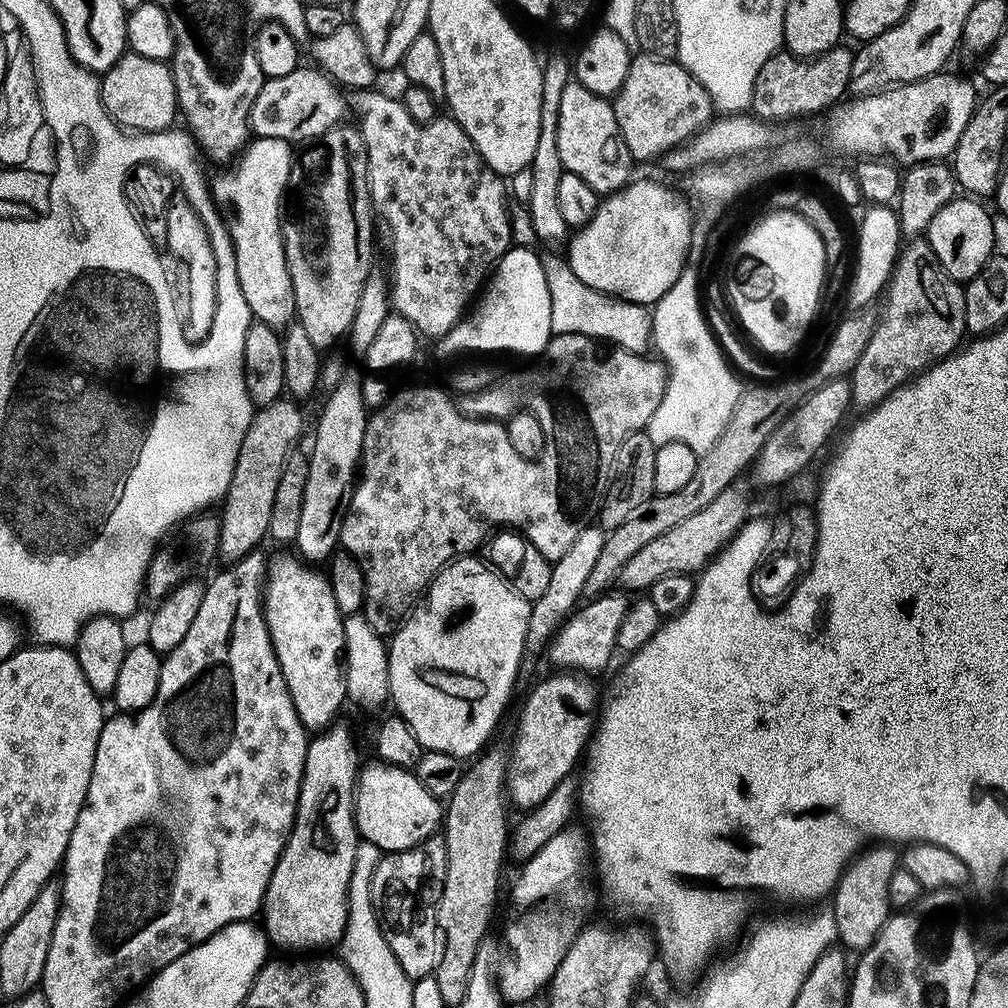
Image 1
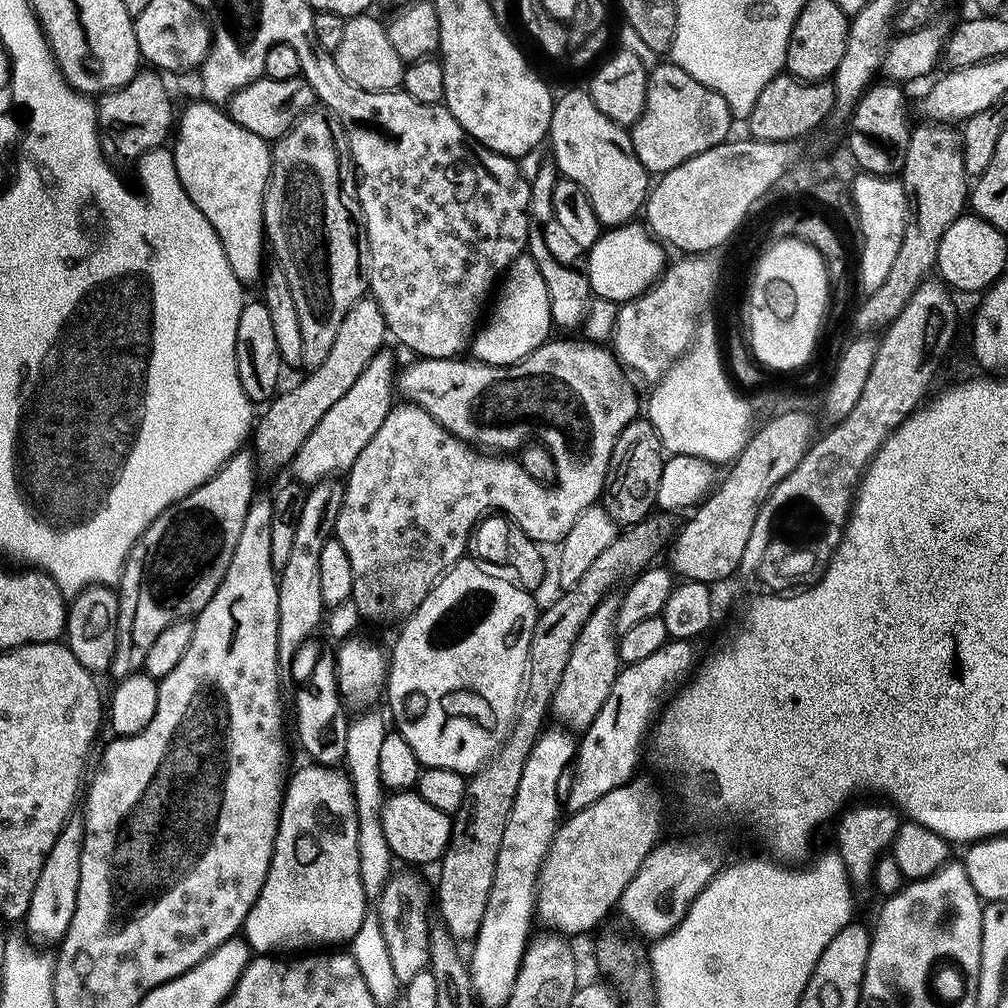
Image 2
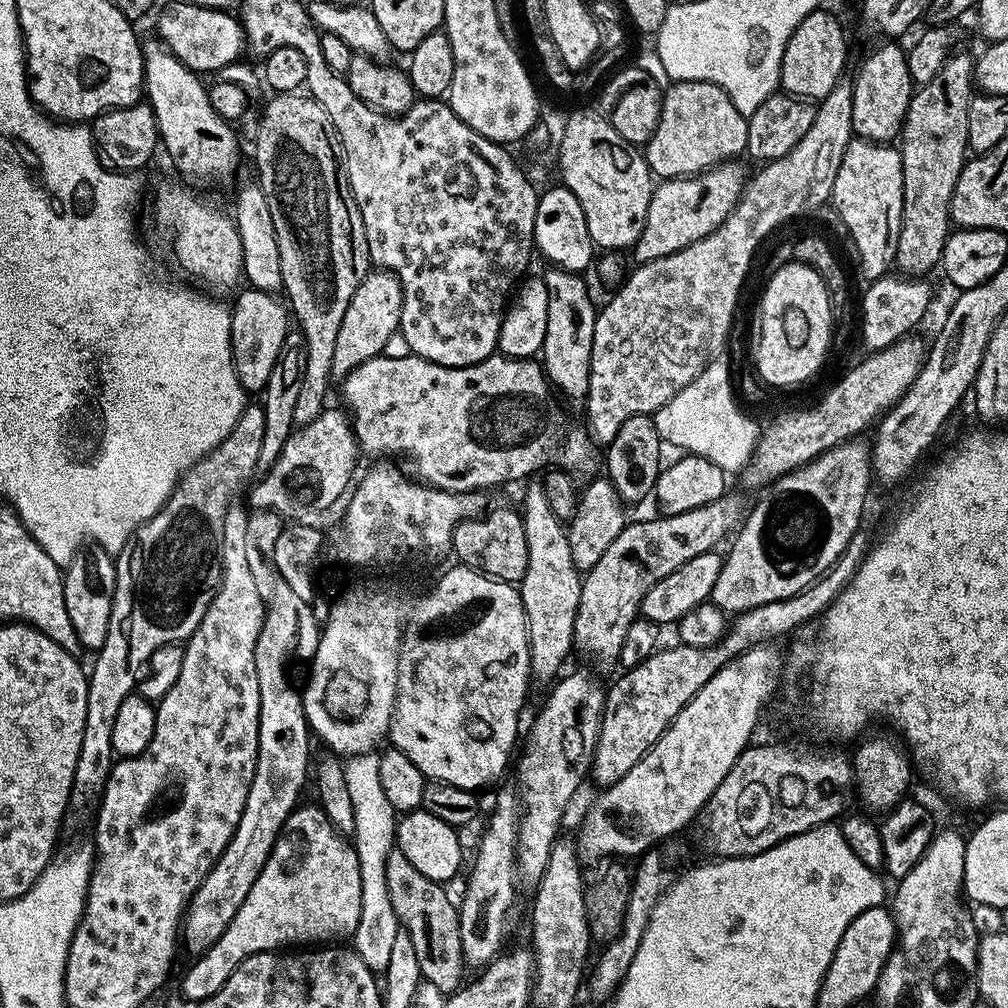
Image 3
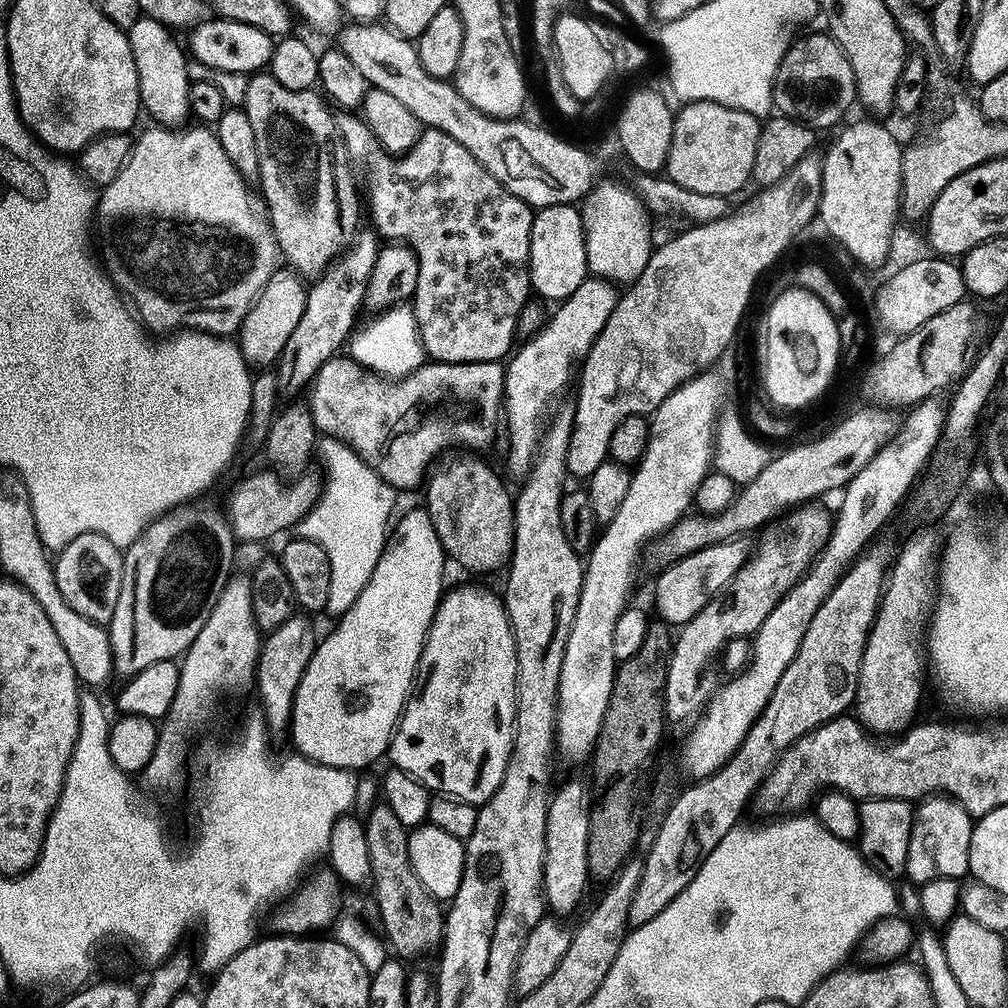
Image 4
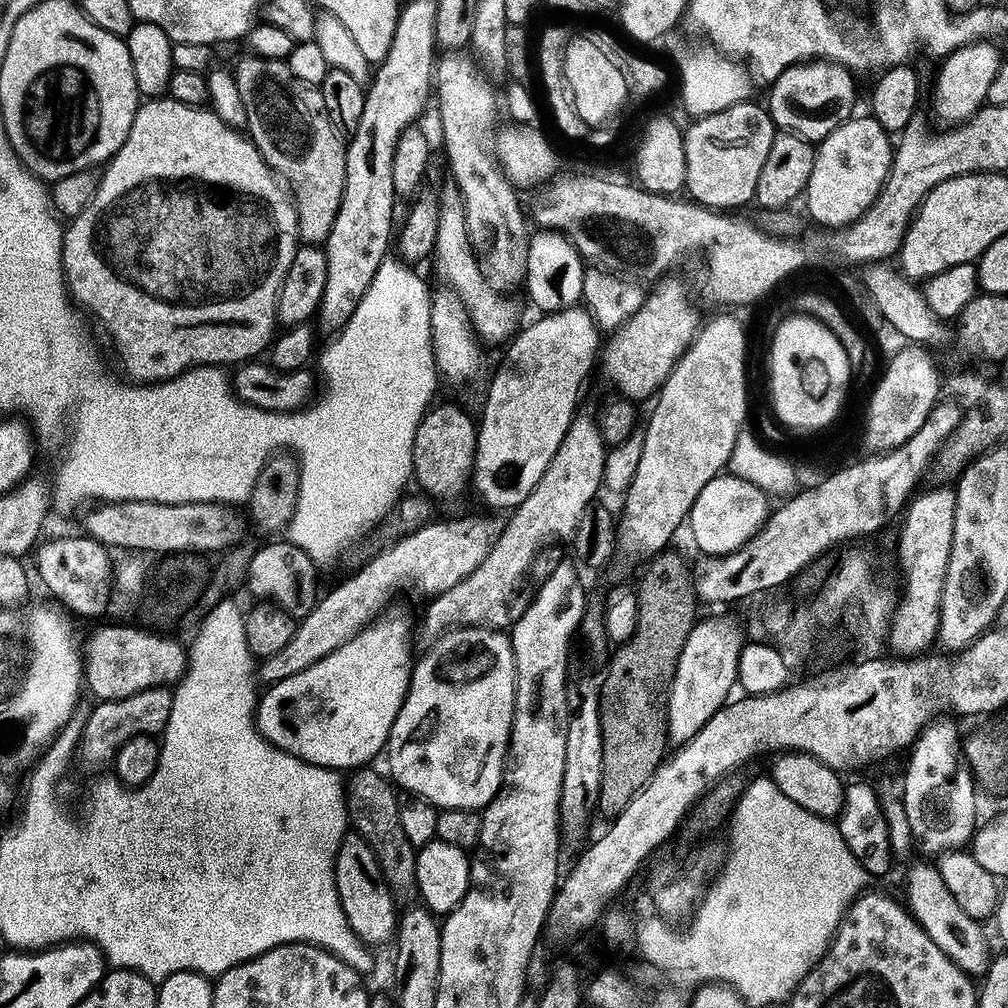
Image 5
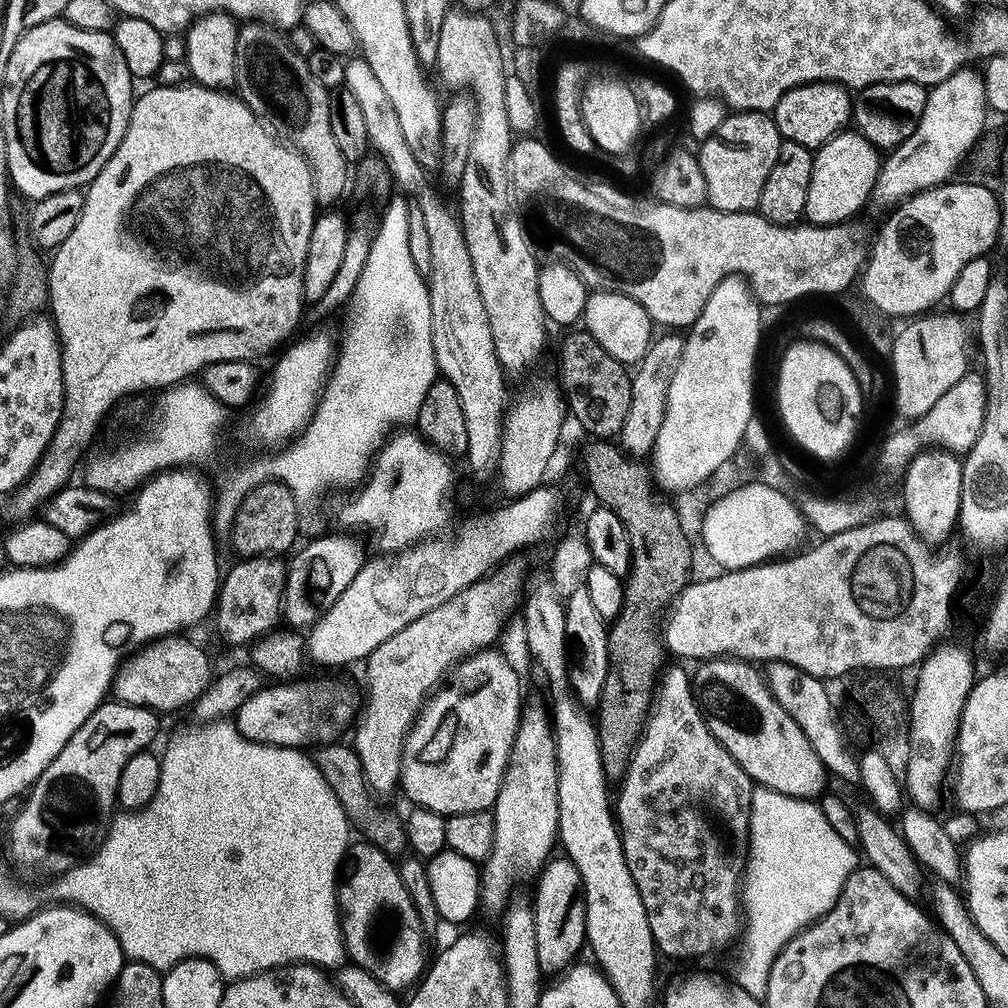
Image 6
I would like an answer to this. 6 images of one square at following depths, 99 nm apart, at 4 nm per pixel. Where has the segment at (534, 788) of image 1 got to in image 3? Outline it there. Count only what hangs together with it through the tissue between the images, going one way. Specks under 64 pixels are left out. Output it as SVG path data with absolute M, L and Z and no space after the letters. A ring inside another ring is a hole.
M728 494L713 504L686 514L660 514L657 517L657 520L640 520L637 524L625 523L618 538L606 546L606 554L602 554L583 577L573 628L574 644L600 668L608 668L619 661L622 642L626 642L626 630L630 630L637 620L646 592L660 579L677 571L683 563L715 549L715 544L741 523L742 512L740 516L739 502Z

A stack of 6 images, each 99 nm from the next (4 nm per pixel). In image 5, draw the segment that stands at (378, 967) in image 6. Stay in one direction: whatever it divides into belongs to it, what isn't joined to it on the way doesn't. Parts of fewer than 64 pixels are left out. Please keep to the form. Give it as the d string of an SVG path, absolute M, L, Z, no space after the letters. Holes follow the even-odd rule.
M348 834L340 844L334 870L336 889L342 910L354 933L363 944L377 946L397 935L398 904L385 882L375 851L361 835Z

